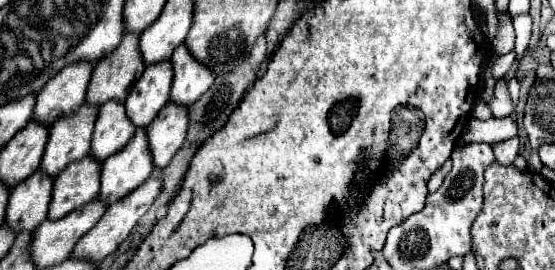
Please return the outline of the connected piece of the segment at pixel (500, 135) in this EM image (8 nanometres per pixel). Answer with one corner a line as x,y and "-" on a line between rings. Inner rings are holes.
470,118
468,128
462,134
462,140
468,144
486,142
494,146
494,142
504,142
506,138
512,136
516,136
516,122
512,118
492,118
486,122

